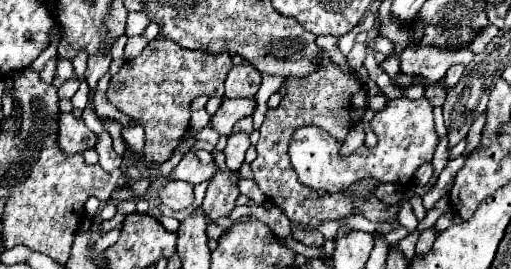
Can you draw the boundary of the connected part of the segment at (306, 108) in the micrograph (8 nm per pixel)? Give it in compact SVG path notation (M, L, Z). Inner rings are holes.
M322 55L320 71L312 73L308 77L294 79L290 77L286 87L288 93L282 99L282 103L276 109L270 109L264 117L262 129L260 129L260 141L256 145L258 157L250 163L250 169L254 171L254 183L260 187L260 191L270 199L282 213L292 221L292 237L308 247L316 247L316 243L324 243L324 237L316 231L316 227L324 221L340 219L342 215L352 215L352 195L370 195L376 189L374 179L364 179L348 187L344 193L326 193L320 197L314 189L302 185L290 165L288 159L288 143L292 133L302 127L302 125L318 125L326 129L332 137L336 139L346 139L348 131L352 129L354 123L358 123L358 117L364 115L366 111L366 89L358 81L354 73L342 73L338 65L334 65L328 55ZM302 225L308 225L312 229L302 229Z

